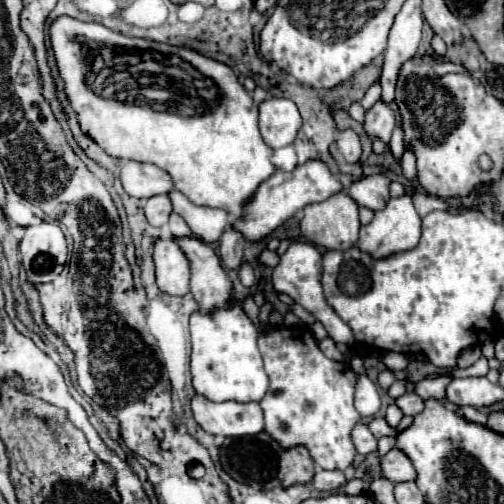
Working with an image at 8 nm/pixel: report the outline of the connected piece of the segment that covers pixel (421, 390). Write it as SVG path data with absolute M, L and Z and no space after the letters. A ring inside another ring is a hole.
M437 378L437 380L419 380L415 384L415 394L419 394L421 398L439 398L447 409L456 412L459 408L457 405L447 402L445 398L445 386L451 378Z

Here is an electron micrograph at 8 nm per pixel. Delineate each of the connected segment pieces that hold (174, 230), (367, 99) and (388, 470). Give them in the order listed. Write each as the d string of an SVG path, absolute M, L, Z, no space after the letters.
M171 214L169 216L169 230L173 236L191 236L191 230L187 230L187 224L183 222L183 218L179 218L179 214Z
M375 82L375 84L365 92L365 96L361 98L361 106L363 106L365 112L367 112L377 100L379 100L379 82Z
M397 448L389 450L383 458L381 458L381 472L387 480L391 482L407 482L415 478L415 468L411 466L411 460Z

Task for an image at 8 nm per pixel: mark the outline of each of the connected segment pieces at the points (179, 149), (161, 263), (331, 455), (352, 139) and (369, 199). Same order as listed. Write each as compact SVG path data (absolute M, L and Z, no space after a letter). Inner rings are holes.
M71 16L53 20L49 42L59 76L65 84L65 96L75 112L81 132L109 156L151 162L165 170L171 176L175 190L183 192L193 204L223 208L233 218L243 214L247 198L251 198L257 186L275 172L275 166L271 164L273 150L263 142L259 132L257 104L227 64L185 48L185 72L179 74L177 70L175 74L175 68L171 68L171 76L183 76L185 82L185 113L182 111L181 115L173 108L158 112L149 105L101 98L85 84L89 48L121 46L127 50L153 50L157 48L155 42L115 32L99 22L81 22Z
M157 238L153 244L155 278L161 292L183 296L189 292L189 266L175 240Z
M275 328L259 336L259 350L263 354L265 372L269 374L271 386L265 394L265 398L259 402L265 414L265 432L271 434L275 442L279 442L283 448L295 448L305 446L315 460L325 470L345 470L351 466L355 458L355 446L351 442L351 430L361 420L359 412L353 406L353 394L355 394L355 372L335 360L329 360L323 356L323 352L317 346L317 340L313 340L311 332L307 328Z
M341 130L337 134L337 148L347 162L357 162L361 156L361 142L353 130Z
M383 174L365 176L355 180L347 194L357 202L357 206L365 206L377 212L389 202L389 178Z

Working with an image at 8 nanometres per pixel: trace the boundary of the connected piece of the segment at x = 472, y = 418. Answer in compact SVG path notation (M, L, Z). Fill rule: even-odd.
M463 406L463 408L459 408L457 414L463 416L465 420L469 420L469 422L475 422L475 424L481 424L481 426L485 426L485 422L487 422L487 416L473 406Z

